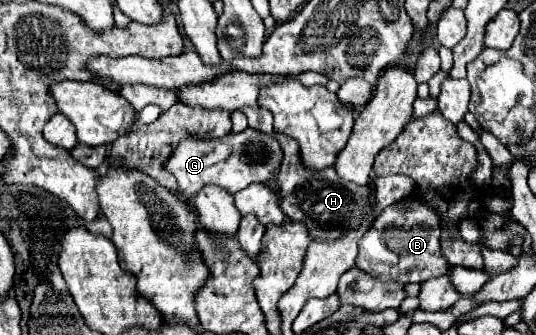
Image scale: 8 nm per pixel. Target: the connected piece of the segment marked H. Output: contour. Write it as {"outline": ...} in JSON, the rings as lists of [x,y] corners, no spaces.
{"outline":[[[243,108],[243,112],[251,128],[277,136],[279,146],[283,148],[281,168],[275,174],[275,186],[281,196],[281,210],[287,218],[307,224],[307,232],[313,240],[321,240],[321,242],[337,240],[339,236],[345,236],[347,232],[359,228],[363,220],[373,216],[371,200],[369,200],[369,194],[371,194],[369,186],[359,186],[359,184],[339,180],[339,174],[333,168],[327,168],[321,172],[305,170],[299,162],[297,142],[283,134],[275,134],[275,130],[271,130],[271,112],[267,112],[265,108]]]}

